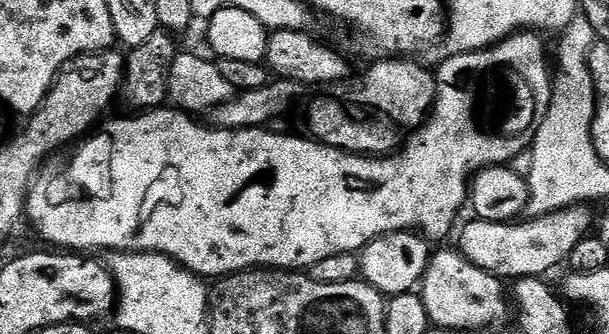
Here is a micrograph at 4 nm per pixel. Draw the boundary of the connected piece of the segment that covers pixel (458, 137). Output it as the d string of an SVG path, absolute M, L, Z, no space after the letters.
M520 32L512 34L510 38L504 38L502 42L495 46L489 46L485 50L474 50L468 54L452 54L444 57L443 63L440 64L439 70L434 71L435 83L437 84L437 92L435 93L435 107L430 112L426 122L414 131L415 134L411 139L406 139L405 145L401 152L396 152L390 156L364 156L362 154L348 154L345 150L338 150L332 146L327 146L324 142L317 142L310 137L302 136L303 138L294 138L291 134L270 134L270 129L260 128L257 130L221 130L212 128L210 125L202 126L199 120L196 120L190 113L184 112L178 108L156 108L146 112L136 113L136 118L119 118L116 122L111 122L107 126L107 130L100 132L96 138L88 137L88 142L80 141L74 147L75 155L71 158L71 163L63 170L63 182L68 186L67 194L71 198L67 198L64 202L59 202L59 186L55 182L40 181L38 185L31 191L30 197L27 198L27 218L29 222L35 225L35 230L47 242L52 242L52 247L62 248L67 252L95 252L91 250L107 250L106 252L122 252L125 254L164 254L167 258L172 258L174 262L178 262L184 266L186 270L193 274L202 276L207 280L218 280L228 274L238 274L240 270L249 270L252 268L282 268L284 270L298 271L300 268L310 268L313 264L317 264L317 260L326 260L328 256L337 256L338 254L354 254L362 251L363 247L368 246L375 238L380 238L386 234L397 234L400 232L418 232L420 235L426 236L428 239L443 238L451 229L456 229L455 221L459 218L459 213L462 212L463 206L468 205L469 191L473 185L473 179L478 175L479 171L486 170L488 166L502 166L504 164L514 163L514 158L519 153L528 149L529 143L533 138L533 131L537 125L537 110L535 114L535 90L531 87L531 82L535 82L543 74L543 61L547 58L547 46L543 43L544 35L539 32Z

